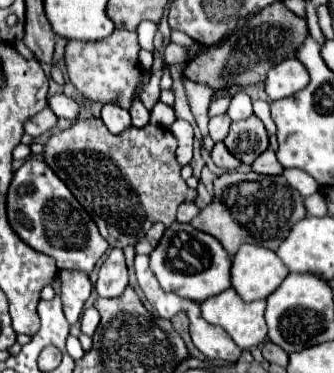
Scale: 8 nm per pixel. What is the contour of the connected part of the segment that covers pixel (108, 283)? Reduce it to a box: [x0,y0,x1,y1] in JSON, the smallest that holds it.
[95,249,127,299]

